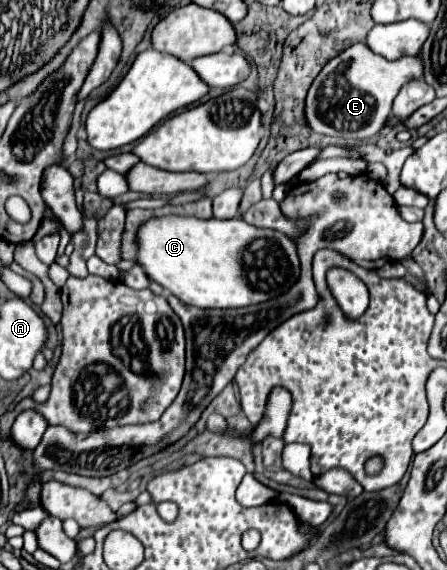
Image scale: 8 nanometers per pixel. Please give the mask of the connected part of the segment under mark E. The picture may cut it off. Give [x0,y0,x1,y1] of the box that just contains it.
[305,44,423,140]

